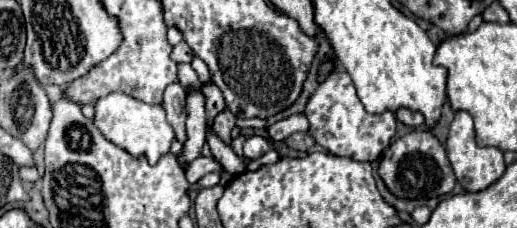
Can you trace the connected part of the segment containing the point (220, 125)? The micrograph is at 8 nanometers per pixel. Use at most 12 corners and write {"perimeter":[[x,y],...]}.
{"perimeter":[[229,108],[219,112],[213,120],[217,136],[231,144],[231,130],[235,116]]}

